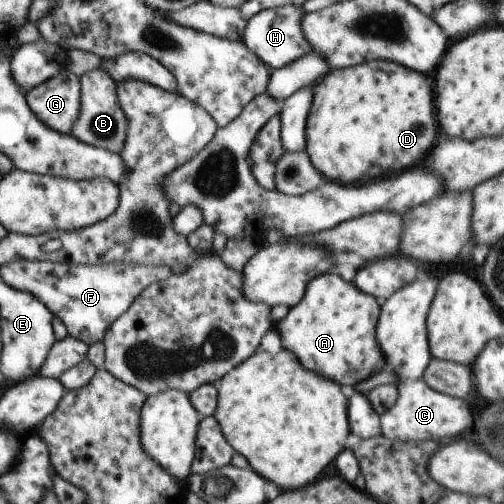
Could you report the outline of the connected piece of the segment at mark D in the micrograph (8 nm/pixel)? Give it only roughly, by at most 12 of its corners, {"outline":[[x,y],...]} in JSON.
{"outline":[[370,60],[314,85],[325,180],[421,164],[438,134],[422,73]]}

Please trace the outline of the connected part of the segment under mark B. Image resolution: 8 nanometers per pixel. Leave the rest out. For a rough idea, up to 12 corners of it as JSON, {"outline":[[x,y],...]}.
{"outline":[[100,67],[79,76],[71,135],[119,154],[127,118]]}

